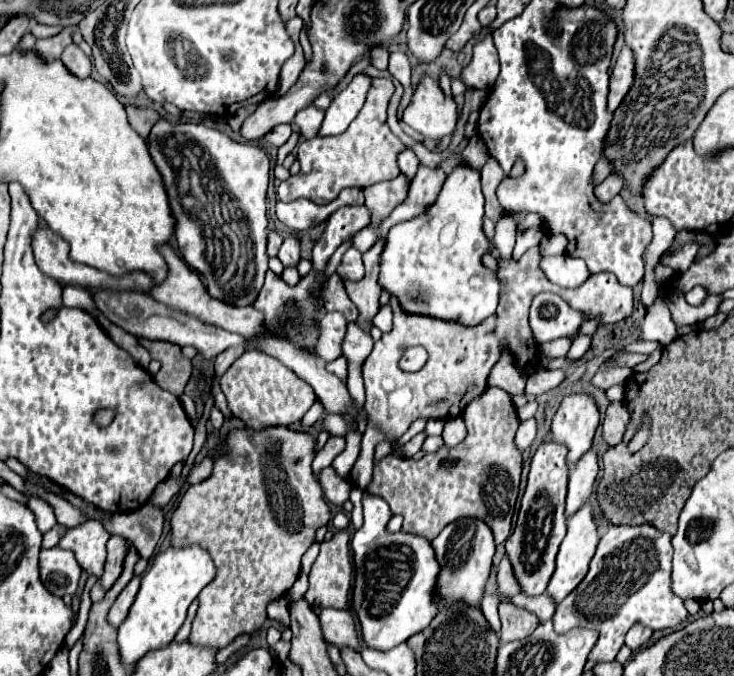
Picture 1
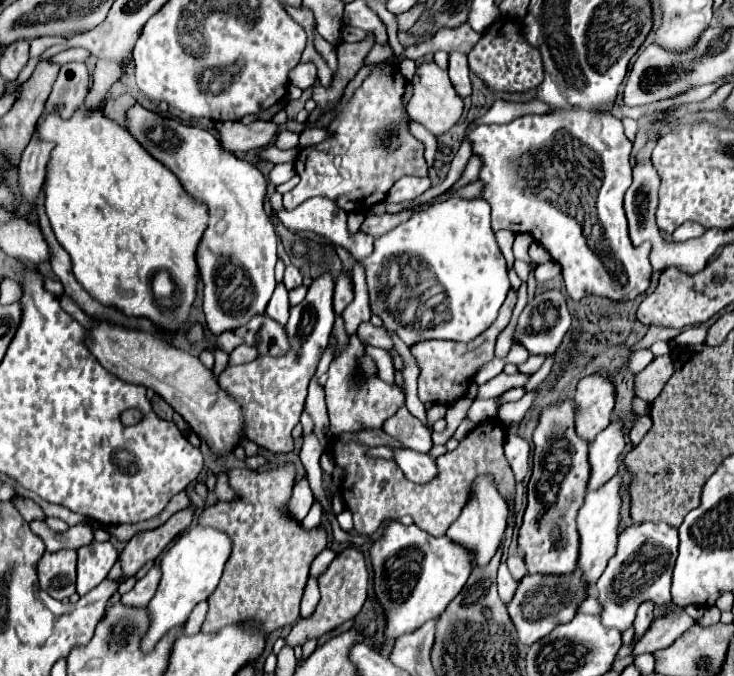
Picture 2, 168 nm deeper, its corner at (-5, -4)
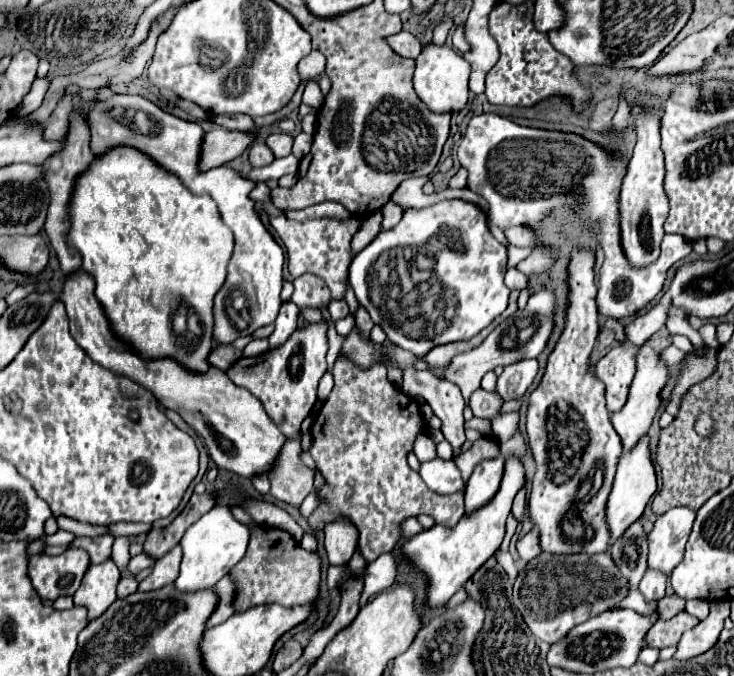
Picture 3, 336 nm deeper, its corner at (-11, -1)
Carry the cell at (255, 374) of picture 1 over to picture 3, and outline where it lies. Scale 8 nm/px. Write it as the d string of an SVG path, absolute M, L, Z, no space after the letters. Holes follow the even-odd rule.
M306 324L304 330L296 330L290 340L276 348L268 350L254 358L240 358L230 370L228 378L236 384L252 392L266 408L268 416L282 430L286 438L296 438L302 420L310 414L316 404L316 388L320 378L326 374L326 328L328 324Z

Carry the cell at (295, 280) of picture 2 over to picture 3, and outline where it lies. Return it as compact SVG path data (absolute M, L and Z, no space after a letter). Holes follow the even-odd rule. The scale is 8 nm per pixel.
M304 274L294 280L294 294L292 302L304 310L304 308L328 308L330 304L330 290L324 286L324 280L314 274Z

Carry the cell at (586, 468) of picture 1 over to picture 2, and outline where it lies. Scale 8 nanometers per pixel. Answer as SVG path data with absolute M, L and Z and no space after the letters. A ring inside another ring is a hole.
M610 423L598 437L592 441L588 451L590 461L590 481L588 491L600 489L610 477L618 473L620 467L620 453L626 441L622 435L622 423Z

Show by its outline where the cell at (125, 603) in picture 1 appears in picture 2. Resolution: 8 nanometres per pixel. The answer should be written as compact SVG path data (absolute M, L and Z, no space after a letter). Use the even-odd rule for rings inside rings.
M156 563L142 579L138 579L138 583L134 585L132 591L128 591L120 597L120 603L126 607L138 607L138 609L146 607L148 601L152 599L152 595L156 593L158 583L160 583L160 567Z

